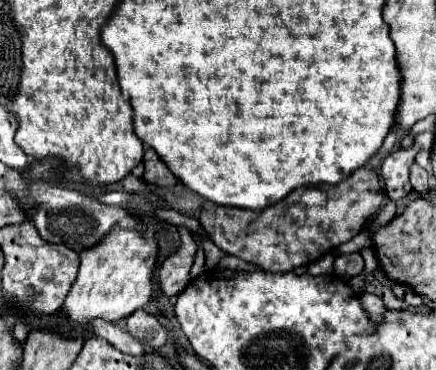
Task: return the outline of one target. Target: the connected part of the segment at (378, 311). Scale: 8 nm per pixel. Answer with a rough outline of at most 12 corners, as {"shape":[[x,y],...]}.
{"shape":[[360,294],[362,308],[374,322],[382,318],[386,310],[380,296]]}

